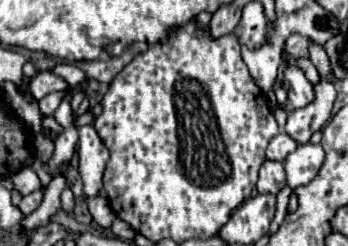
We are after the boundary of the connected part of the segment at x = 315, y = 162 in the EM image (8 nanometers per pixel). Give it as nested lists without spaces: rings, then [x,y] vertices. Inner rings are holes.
[[[300,144],[284,160],[288,186],[294,190],[298,186],[308,184],[318,174],[322,162],[324,162],[324,150],[320,144]]]

